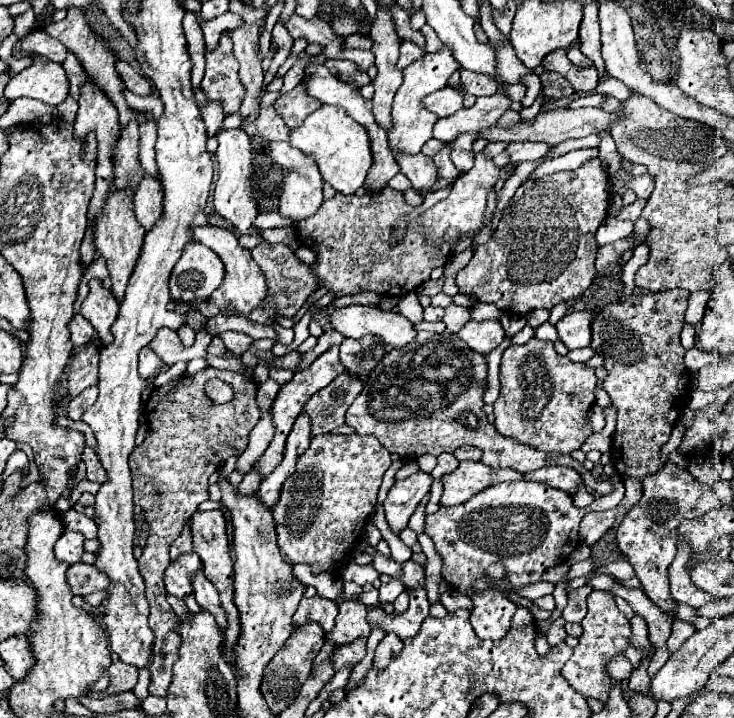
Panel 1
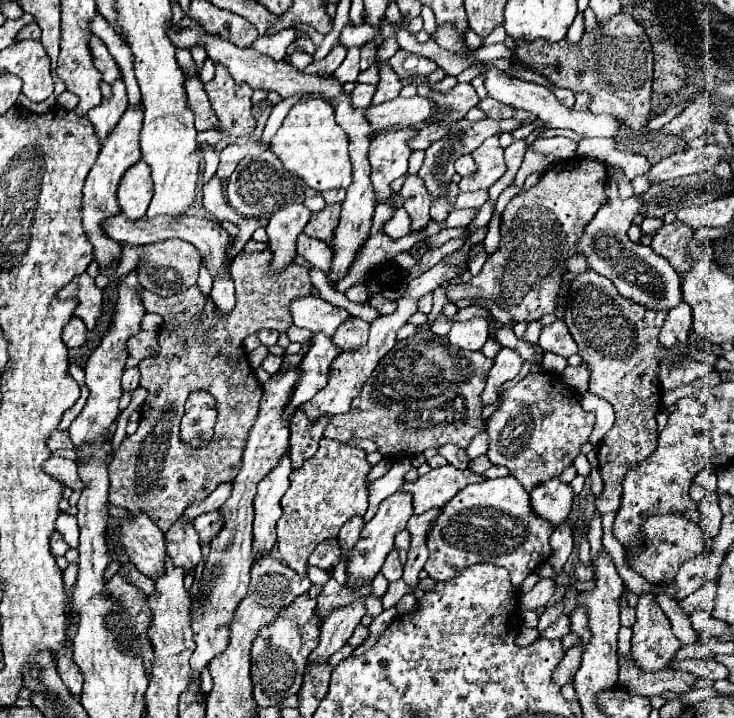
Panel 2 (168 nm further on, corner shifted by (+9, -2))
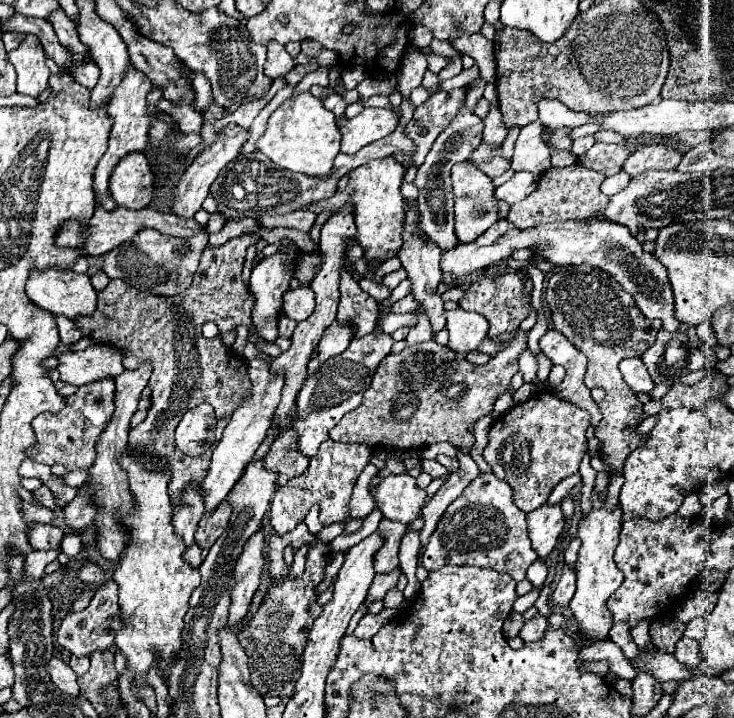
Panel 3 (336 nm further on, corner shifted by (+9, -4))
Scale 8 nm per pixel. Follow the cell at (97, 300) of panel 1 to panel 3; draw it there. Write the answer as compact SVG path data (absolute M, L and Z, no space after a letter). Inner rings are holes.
M57 269L35 271L27 279L27 295L35 305L55 315L65 315L69 319L77 319L79 315L93 315L95 305L97 305L97 291L93 289L89 277L77 275L75 271L63 271L63 273Z

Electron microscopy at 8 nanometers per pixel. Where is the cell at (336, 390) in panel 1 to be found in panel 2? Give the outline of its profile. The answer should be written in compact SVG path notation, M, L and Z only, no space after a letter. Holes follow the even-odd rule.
M295 411L293 419L291 419L291 439L289 439L291 441L289 457L291 457L293 469L301 467L301 463L305 463L305 459L315 455L327 421L329 421L329 417L319 419L319 423L311 423L303 411Z

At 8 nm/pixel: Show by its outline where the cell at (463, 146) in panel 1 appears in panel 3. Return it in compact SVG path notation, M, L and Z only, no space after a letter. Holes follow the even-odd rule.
M471 161L457 163L451 171L451 179L455 193L455 233L459 243L471 243L497 221L497 199L493 197L493 183ZM483 207L487 209L487 213L483 213Z

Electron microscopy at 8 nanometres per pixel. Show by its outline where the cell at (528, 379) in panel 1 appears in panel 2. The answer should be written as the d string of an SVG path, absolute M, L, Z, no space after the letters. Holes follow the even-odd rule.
M547 371L523 377L513 389L501 393L503 403L489 417L487 433L491 437L487 457L493 465L507 467L509 475L519 479L523 487L533 491L539 483L555 479L573 465L573 459L587 443L595 415L585 413L579 399Z

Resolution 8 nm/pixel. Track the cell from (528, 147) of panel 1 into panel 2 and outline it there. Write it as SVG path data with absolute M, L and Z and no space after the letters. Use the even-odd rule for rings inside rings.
M549 137L549 139L535 139L531 145L537 153L555 155L559 159L569 159L577 155L577 141L567 137Z

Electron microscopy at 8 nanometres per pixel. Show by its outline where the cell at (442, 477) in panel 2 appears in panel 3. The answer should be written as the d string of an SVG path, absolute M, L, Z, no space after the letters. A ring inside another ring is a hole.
M403 473L403 475L391 475L379 481L377 477L371 481L371 487L377 487L373 491L377 505L385 519L399 521L403 525L413 523L427 501L427 491L421 489L415 481L415 477Z

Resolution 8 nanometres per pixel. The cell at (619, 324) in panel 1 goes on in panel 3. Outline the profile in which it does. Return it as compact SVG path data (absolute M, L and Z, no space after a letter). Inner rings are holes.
M581 265L581 267L557 267L553 277L547 283L547 303L551 309L551 319L557 331L561 331L573 345L587 355L587 373L585 373L585 385L591 387L601 387L605 389L605 399L599 403L599 411L603 413L603 419L597 425L595 437L603 443L601 459L605 465L611 467L613 473L623 471L623 463L631 451L637 447L645 445L649 435L637 433L637 427L643 421L643 403L637 399L637 395L629 389L629 385L623 381L623 375L619 373L619 361L625 357L641 357L651 343L657 337L657 331L661 327L659 319L647 319L639 309L635 309L635 301L631 301L629 293L623 293L623 287L617 285L617 281L611 281L607 273L601 269L591 269L591 265Z

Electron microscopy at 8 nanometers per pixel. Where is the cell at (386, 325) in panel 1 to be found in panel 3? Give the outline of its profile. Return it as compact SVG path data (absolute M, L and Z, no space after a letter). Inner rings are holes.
M297 287L297 289L289 289L283 297L283 313L301 323L307 321L315 311L313 305L313 291L309 287Z

